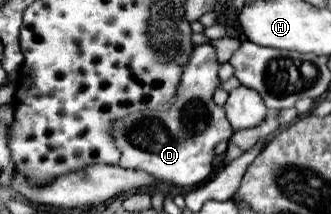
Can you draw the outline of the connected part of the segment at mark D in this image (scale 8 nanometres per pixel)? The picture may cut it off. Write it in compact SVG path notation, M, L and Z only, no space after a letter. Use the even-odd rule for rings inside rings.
M211 44L197 46L191 52L187 64L183 66L181 82L179 82L179 88L177 88L177 98L165 112L141 110L141 112L133 112L133 114L125 116L123 120L111 122L111 138L115 140L115 146L121 150L121 160L119 160L121 168L143 170L149 176L153 176L153 178L157 178L157 180L161 180L169 186L179 186L179 188L201 184L209 178L209 174L213 170L215 146L221 140L229 140L231 134L233 134L233 128L229 126L229 122L225 118L225 110L213 104L213 92L221 84L219 66L221 64L219 64L215 48Z

